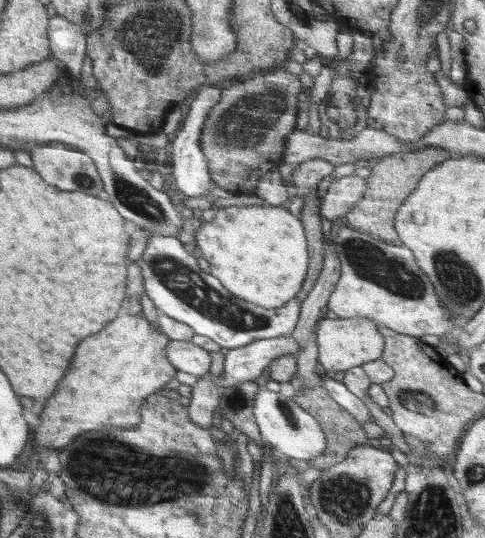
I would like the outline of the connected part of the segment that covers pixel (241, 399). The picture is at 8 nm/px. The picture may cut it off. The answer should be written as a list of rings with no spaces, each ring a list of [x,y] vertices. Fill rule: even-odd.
[[[252,381],[228,387],[224,389],[217,406],[217,418],[222,416],[226,421],[230,421],[236,433],[241,432],[256,443],[264,440],[259,433],[258,424],[254,421],[252,405],[262,386],[262,381]]]

